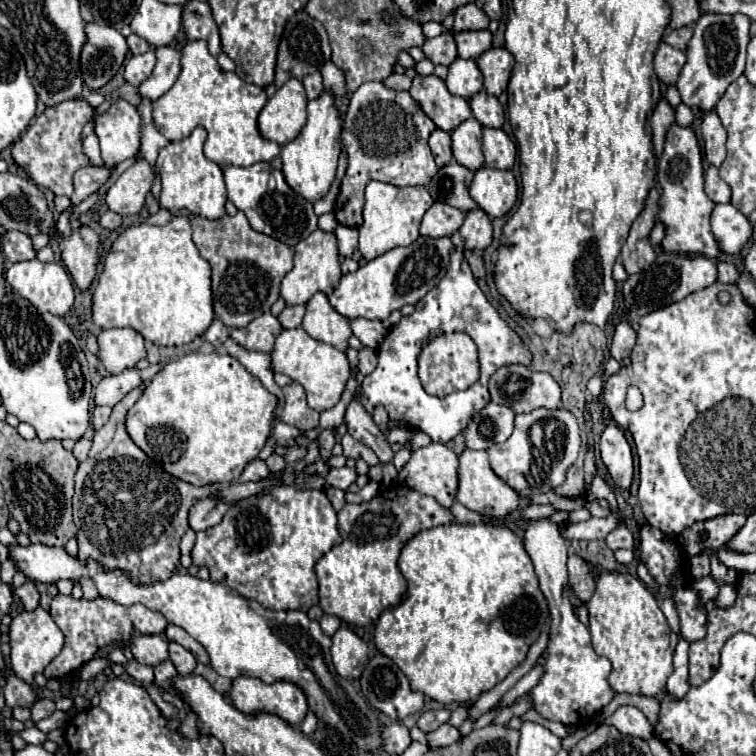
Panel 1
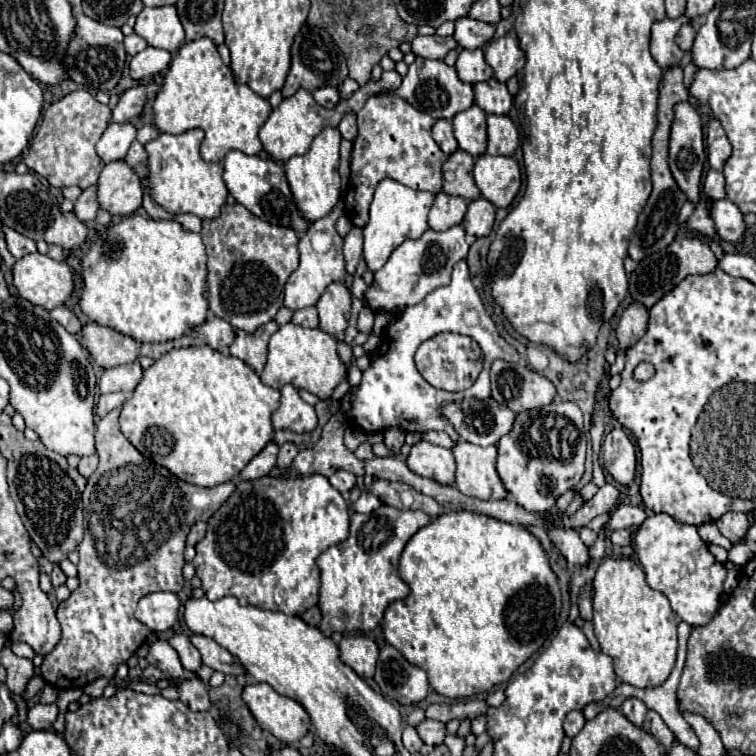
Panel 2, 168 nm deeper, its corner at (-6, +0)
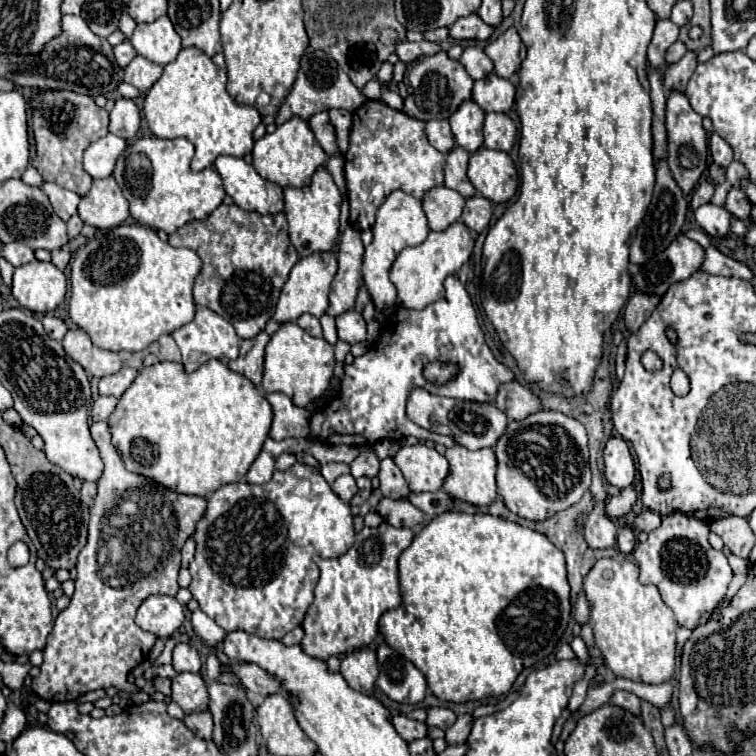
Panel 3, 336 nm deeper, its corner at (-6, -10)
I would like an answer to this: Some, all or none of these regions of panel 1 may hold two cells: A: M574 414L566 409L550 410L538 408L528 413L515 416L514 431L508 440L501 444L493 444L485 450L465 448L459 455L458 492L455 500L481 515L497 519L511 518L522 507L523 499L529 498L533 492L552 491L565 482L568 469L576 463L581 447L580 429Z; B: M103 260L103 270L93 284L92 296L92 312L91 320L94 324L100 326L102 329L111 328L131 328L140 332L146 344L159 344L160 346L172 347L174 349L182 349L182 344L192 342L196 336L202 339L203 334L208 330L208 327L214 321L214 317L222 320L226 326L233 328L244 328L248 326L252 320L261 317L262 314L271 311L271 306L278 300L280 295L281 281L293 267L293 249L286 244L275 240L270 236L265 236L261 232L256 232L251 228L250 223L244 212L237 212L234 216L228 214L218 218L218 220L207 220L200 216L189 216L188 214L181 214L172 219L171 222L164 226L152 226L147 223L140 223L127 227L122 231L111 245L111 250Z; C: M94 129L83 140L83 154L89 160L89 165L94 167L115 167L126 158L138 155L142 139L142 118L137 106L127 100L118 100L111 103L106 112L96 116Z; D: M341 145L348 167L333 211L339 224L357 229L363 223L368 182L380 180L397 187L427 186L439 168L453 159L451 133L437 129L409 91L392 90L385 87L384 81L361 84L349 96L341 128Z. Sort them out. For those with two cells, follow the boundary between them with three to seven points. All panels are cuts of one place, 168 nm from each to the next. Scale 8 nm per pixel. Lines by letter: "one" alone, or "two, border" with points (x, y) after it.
A: two, border (487, 451), (486, 455), (491, 469), (523, 498)
B: two, border (190, 216), (188, 218), (193, 244), (210, 267), (210, 288), (215, 316)
C: two, border (92, 131), (98, 140), (100, 157), (105, 164)
D: two, border (436, 128), (428, 136), (427, 145), (438, 168)

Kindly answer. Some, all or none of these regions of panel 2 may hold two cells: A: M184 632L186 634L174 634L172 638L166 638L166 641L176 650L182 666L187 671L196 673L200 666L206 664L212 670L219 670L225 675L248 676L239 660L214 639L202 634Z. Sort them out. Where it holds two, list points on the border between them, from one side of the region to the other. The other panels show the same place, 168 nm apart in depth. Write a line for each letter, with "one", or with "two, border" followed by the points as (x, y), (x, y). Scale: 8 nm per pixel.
A: two, border (190, 634), (190, 642), (199, 653), (203, 663)

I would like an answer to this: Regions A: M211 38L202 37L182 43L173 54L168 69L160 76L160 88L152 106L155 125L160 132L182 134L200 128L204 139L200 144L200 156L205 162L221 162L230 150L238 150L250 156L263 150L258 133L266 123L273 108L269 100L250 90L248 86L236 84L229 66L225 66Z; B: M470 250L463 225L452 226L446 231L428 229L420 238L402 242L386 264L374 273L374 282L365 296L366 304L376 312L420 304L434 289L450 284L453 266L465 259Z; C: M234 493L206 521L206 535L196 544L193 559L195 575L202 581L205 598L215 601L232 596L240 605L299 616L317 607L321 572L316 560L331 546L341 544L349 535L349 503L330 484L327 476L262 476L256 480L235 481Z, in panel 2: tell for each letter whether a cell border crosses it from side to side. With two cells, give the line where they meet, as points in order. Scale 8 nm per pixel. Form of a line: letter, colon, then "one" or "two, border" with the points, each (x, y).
A: one
B: one
C: one

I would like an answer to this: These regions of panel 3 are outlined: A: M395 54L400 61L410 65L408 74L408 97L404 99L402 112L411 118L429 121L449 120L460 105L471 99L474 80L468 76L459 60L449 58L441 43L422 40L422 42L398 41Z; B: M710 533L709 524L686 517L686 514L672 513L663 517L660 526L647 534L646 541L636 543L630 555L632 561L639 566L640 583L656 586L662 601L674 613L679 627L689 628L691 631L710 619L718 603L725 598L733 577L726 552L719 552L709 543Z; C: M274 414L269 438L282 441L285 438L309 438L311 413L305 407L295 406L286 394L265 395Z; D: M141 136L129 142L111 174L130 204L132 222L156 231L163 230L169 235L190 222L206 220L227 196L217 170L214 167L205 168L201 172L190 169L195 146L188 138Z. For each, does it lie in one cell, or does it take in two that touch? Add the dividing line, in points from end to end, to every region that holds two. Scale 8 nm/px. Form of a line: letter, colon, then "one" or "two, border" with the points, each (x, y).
A: two, border (443, 49), (432, 55), (420, 56), (410, 63)
B: one
C: one
D: one

